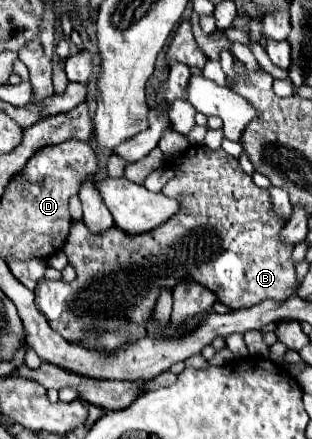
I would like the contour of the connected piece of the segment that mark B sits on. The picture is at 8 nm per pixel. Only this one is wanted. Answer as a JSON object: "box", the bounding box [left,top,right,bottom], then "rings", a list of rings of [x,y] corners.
{"box":[35,145,295,341],"rings":[[[193,145],[187,149],[187,153],[191,155],[183,155],[175,163],[171,163],[175,175],[163,187],[163,195],[177,199],[181,209],[157,229],[131,235],[123,233],[123,229],[119,227],[111,227],[107,233],[95,235],[85,227],[83,221],[71,223],[63,253],[75,267],[77,279],[71,283],[41,279],[35,287],[35,305],[39,307],[39,311],[43,311],[51,327],[67,341],[85,341],[89,335],[89,325],[109,323],[109,315],[111,319],[123,319],[137,329],[145,329],[145,323],[151,319],[161,291],[171,291],[183,279],[191,279],[207,287],[217,295],[223,305],[231,309],[247,309],[265,299],[283,301],[293,293],[295,265],[291,261],[291,247],[279,245],[277,235],[285,223],[271,213],[269,191],[259,189],[253,183],[251,175],[243,173],[239,161],[227,155],[223,149],[209,151],[203,145]]]}

